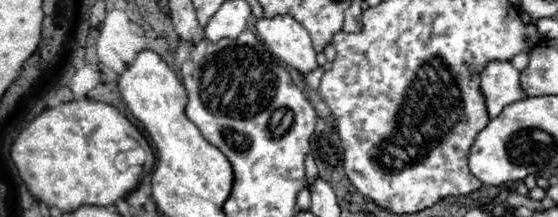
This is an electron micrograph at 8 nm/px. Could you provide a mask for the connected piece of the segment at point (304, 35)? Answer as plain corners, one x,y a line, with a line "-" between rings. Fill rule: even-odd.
291,16
257,20
255,28
261,42
269,48
275,60
283,62
303,76
319,68
309,32

